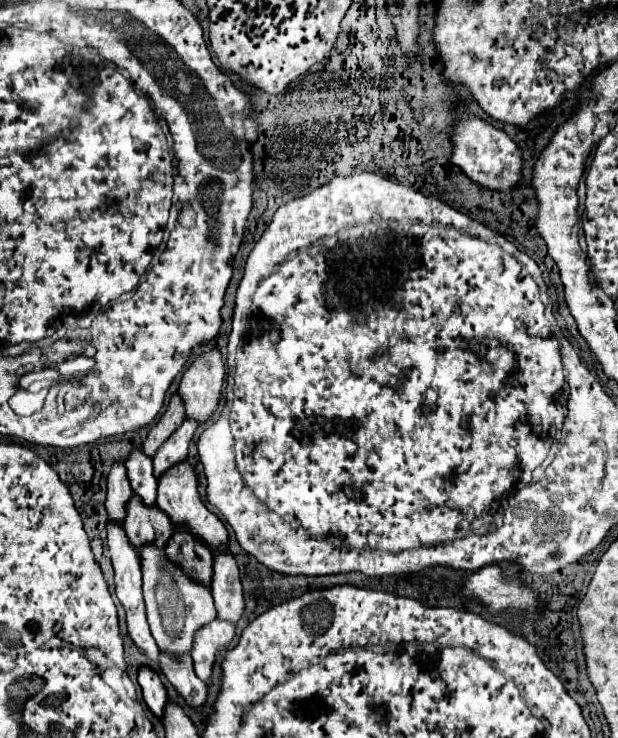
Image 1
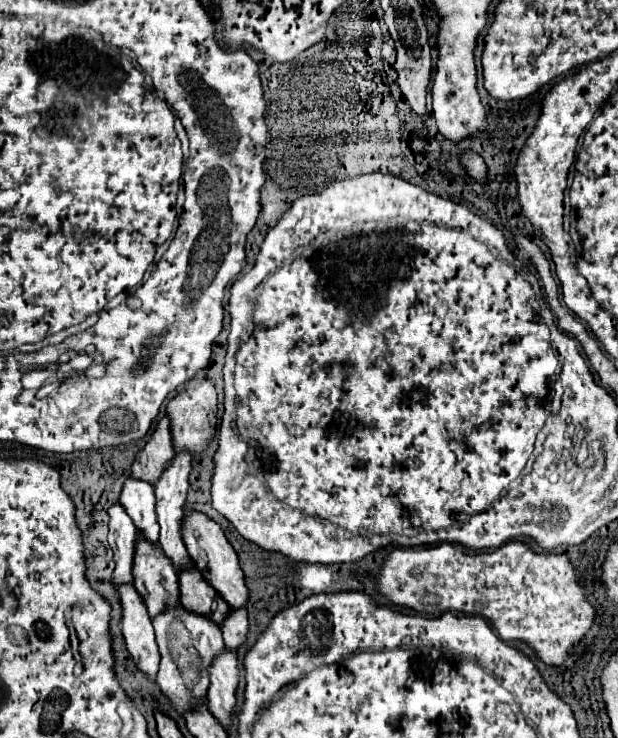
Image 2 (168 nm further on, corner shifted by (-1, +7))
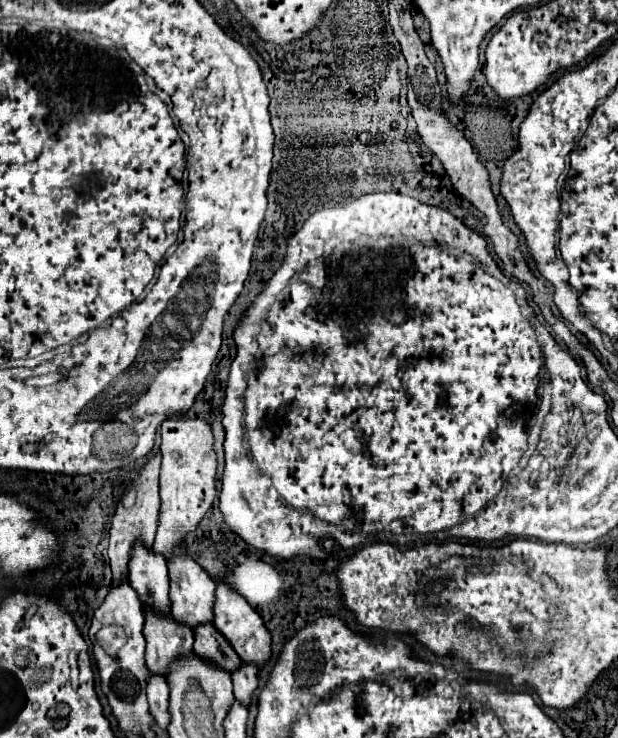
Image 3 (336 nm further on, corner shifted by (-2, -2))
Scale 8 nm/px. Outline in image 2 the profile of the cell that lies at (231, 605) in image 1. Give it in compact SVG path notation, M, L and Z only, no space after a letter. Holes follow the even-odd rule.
M229 610L223 618L223 640L229 650L237 650L247 638L247 610Z

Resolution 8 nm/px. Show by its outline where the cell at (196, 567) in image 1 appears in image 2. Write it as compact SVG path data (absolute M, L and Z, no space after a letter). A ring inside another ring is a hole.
M193 564L191 568L179 570L179 590L181 590L181 602L191 612L207 614L211 620L221 624L225 614L229 612L227 602L203 582L203 574L199 574L199 568Z

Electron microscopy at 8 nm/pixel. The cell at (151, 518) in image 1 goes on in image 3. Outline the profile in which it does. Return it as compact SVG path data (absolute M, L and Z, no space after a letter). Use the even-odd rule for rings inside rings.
M152 611L146 613L146 665L154 675L168 677L168 663L176 655L188 655L192 651L194 633L190 627L178 625L172 617L158 617Z

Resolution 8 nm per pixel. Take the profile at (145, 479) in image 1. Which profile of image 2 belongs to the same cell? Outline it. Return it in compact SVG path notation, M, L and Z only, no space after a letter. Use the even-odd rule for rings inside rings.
M127 478L119 502L133 518L137 530L145 532L147 540L159 540L159 522L155 518L155 486L139 482L139 478Z

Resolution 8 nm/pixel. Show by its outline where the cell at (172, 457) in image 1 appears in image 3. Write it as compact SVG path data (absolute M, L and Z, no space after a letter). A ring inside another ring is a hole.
M180 547L176 557L168 563L170 571L170 599L172 599L172 617L176 621L184 621L186 627L194 629L196 625L212 623L212 603L216 601L214 591L216 583L208 577L208 573L186 553L186 547Z

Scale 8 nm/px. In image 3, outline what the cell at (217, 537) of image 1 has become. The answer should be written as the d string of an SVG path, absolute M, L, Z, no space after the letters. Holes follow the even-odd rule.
M218 585L216 587L214 613L216 613L214 627L228 639L228 643L238 653L238 657L244 659L244 663L256 663L256 667L264 667L270 661L270 657L272 657L272 649L270 649L272 637L270 637L270 631L264 627L262 617L246 603L244 597L234 593L226 585Z

